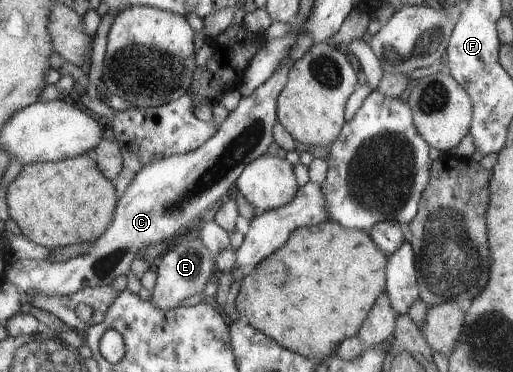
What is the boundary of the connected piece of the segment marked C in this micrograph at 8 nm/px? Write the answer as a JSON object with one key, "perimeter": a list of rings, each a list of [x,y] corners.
{"perimeter":[[[287,56],[286,59],[282,59],[282,62],[280,63],[280,66],[276,68],[276,70],[272,73],[272,76],[268,78],[264,84],[261,84],[254,92],[252,92],[251,95],[248,95],[247,97],[241,97],[240,102],[238,103],[238,106],[228,115],[228,118],[226,118],[226,121],[221,125],[221,127],[217,128],[217,131],[204,143],[202,146],[199,146],[195,151],[187,152],[184,154],[178,153],[177,155],[170,155],[169,157],[163,157],[159,161],[154,161],[153,163],[147,164],[146,166],[143,166],[137,173],[136,176],[131,180],[131,183],[128,185],[128,188],[121,194],[122,198],[120,201],[118,201],[117,208],[116,208],[116,214],[113,218],[113,224],[109,226],[108,229],[105,230],[104,233],[101,234],[100,238],[97,238],[95,241],[92,242],[91,246],[89,247],[89,250],[86,254],[68,259],[67,261],[57,263],[57,262],[50,262],[48,260],[46,261],[36,261],[36,260],[26,260],[22,261],[22,264],[36,264],[38,268],[42,268],[42,274],[38,274],[38,276],[42,276],[42,280],[34,280],[34,284],[32,284],[32,288],[38,288],[40,290],[40,293],[46,293],[47,295],[69,295],[74,294],[80,289],[86,288],[86,287],[97,287],[102,285],[110,285],[112,284],[115,277],[117,277],[120,274],[128,274],[130,272],[130,265],[132,264],[132,261],[134,258],[138,257],[139,250],[142,247],[148,246],[149,244],[156,244],[157,242],[160,242],[161,240],[168,239],[170,236],[174,236],[174,232],[176,230],[181,229],[184,225],[187,225],[190,221],[193,221],[194,219],[200,218],[202,214],[208,208],[210,208],[210,204],[212,202],[218,202],[218,200],[222,199],[222,196],[232,188],[232,184],[236,182],[236,178],[239,178],[241,174],[244,172],[246,168],[250,164],[252,164],[253,161],[256,161],[258,157],[261,157],[264,153],[266,153],[266,150],[269,149],[269,146],[273,144],[273,126],[276,125],[277,122],[277,101],[280,98],[280,94],[282,92],[282,89],[285,88],[287,85],[287,82],[289,80],[289,70],[293,66],[294,60],[289,56]]]}

